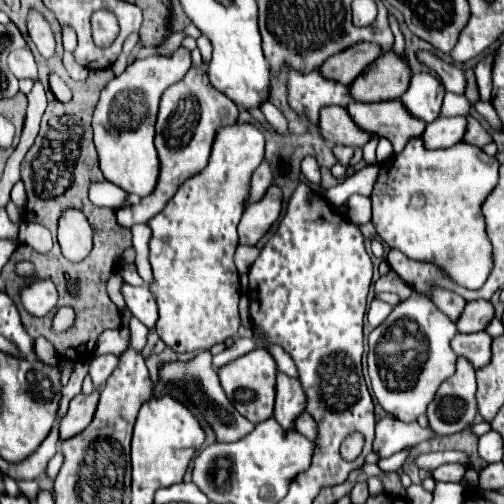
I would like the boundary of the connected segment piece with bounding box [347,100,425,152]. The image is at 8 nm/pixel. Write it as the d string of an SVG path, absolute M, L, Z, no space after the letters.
M399 100L391 102L349 102L347 112L351 120L363 130L377 136L387 136L395 148L395 152L401 152L405 144L411 138L421 136L425 124L421 120L415 120L413 116L407 116L407 110Z

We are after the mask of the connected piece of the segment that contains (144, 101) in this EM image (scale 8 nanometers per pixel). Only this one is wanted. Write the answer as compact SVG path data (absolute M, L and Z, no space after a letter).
M179 48L173 56L149 56L135 60L125 68L121 76L115 76L101 92L101 100L93 114L93 132L95 148L99 154L99 164L103 176L115 186L123 188L129 194L149 196L155 188L159 176L159 158L153 146L155 134L155 112L159 108L159 98L163 92L179 82L191 68L189 50Z

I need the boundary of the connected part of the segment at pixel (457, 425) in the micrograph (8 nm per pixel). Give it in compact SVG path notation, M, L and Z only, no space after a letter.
M457 358L457 370L451 378L447 378L437 394L435 400L431 400L431 404L427 406L427 420L429 420L429 428L433 432L437 432L439 436L447 436L447 434L455 434L461 432L465 428L469 428L477 416L477 400L475 400L475 368L473 364L469 364L467 358Z

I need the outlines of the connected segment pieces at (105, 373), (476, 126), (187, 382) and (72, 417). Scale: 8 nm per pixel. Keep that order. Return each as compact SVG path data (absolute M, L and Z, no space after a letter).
M103 354L103 356L95 356L91 360L91 368L89 368L89 374L93 378L93 384L95 388L103 388L105 380L111 376L111 372L115 370L115 364L117 364L117 356L113 354Z
M467 114L467 130L463 134L463 142L471 146L485 146L491 142L491 136L483 130L483 126L473 116Z
M201 352L189 360L175 360L175 362L165 362L159 366L159 382L161 384L171 384L171 386L177 386L181 390L181 398L183 402L197 410L199 414L203 414L203 418L207 420L207 424L213 428L215 436L219 442L233 442L233 440L241 440L243 436L247 436L255 424L251 424L249 420L245 420L235 408L233 404L227 400L221 384L219 384L219 378L217 378L217 372L213 368L213 362L211 362L211 352Z
M93 390L91 394L77 394L71 404L69 404L69 412L65 414L65 418L61 418L61 440L67 440L79 432L83 432L95 414L99 402L99 390Z

